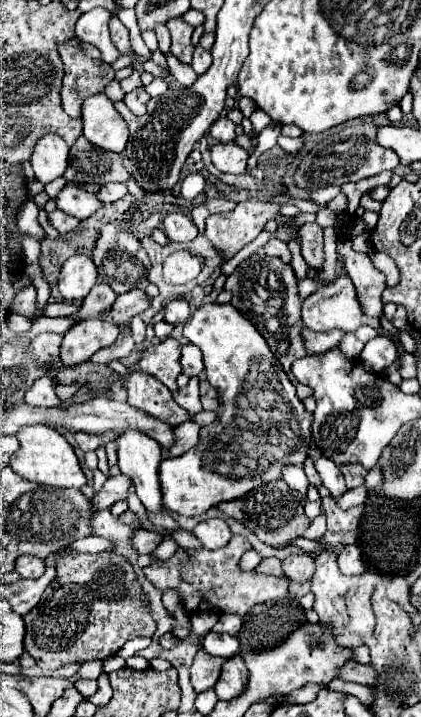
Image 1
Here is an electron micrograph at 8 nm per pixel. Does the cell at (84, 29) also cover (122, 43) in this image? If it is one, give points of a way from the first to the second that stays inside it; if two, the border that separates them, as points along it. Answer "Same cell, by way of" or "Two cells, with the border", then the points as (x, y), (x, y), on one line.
Two cells, with the border (113, 15), (112, 19), (109, 21), (108, 24), (110, 29), (110, 38), (113, 42), (113, 45), (115, 45), (115, 47), (119, 50), (120, 55)

